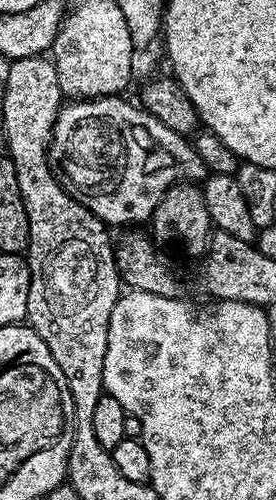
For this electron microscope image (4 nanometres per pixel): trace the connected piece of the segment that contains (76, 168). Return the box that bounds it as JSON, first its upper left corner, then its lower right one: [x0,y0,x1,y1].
[48,95,210,225]

